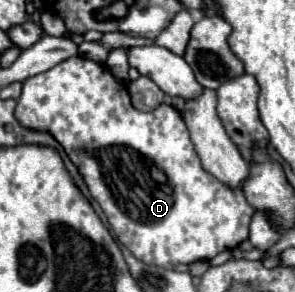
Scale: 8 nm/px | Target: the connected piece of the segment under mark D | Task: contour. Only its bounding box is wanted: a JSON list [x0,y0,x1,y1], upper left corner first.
[16,56,254,268]

